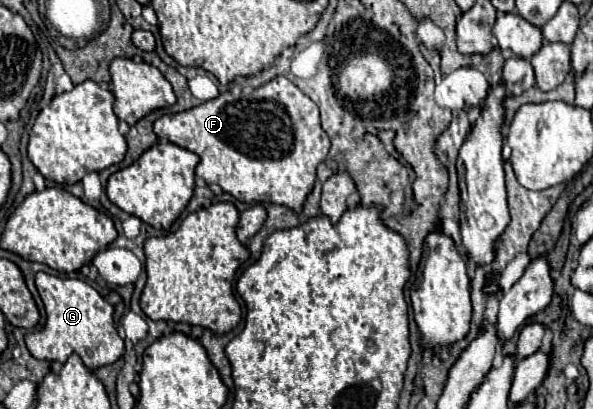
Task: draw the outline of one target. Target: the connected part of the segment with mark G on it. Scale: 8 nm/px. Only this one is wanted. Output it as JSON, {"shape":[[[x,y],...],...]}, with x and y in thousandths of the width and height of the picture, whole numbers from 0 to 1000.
{"shape":[[[76,665],[62,670],[59,699],[83,773],[69,807],[42,822],[42,841],[59,875],[110,885],[120,866],[133,866],[150,905],[164,905],[207,870],[211,846],[194,802],[191,748],[157,699],[130,680],[96,680]]]}

